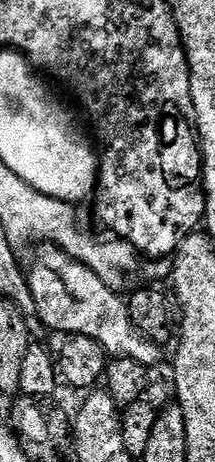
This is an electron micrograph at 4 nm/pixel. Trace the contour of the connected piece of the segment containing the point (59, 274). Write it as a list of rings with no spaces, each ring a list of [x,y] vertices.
[[[41,243],[36,246],[33,258],[27,263],[27,276],[34,296],[37,308],[36,318],[46,329],[54,329],[60,335],[87,335],[87,339],[95,339],[95,343],[103,346],[110,358],[135,359],[135,363],[146,367],[159,363],[163,360],[162,346],[156,345],[154,341],[148,341],[146,337],[137,332],[137,328],[131,323],[129,306],[124,296],[120,297],[118,290],[112,285],[103,283],[95,271],[91,271],[82,263],[69,256],[64,248],[55,243]]]

